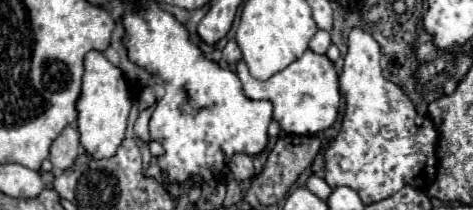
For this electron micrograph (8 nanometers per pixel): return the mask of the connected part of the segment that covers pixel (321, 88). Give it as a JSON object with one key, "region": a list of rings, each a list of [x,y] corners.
{"region":[[[307,50],[299,60],[291,62],[285,70],[277,72],[269,80],[253,78],[241,60],[237,64],[237,76],[243,82],[243,92],[251,100],[269,100],[273,104],[273,120],[279,122],[285,134],[313,136],[331,128],[339,116],[339,74],[335,64],[325,54],[313,54],[313,50]]]}

